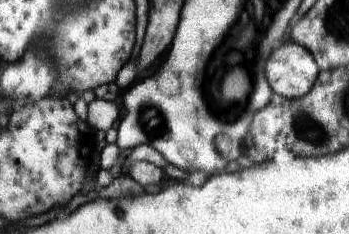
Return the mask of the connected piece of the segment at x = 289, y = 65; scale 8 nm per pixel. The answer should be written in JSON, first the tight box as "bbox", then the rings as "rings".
{"bbox":[265,40,321,99],"rings":[[[288,40],[279,44],[270,55],[265,72],[277,95],[299,99],[313,89],[321,68],[307,48]]]}

